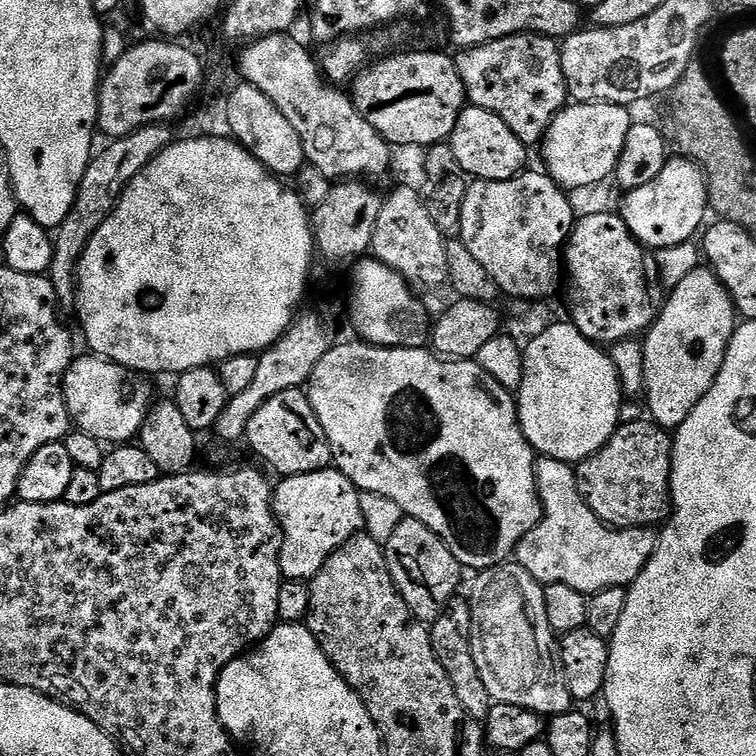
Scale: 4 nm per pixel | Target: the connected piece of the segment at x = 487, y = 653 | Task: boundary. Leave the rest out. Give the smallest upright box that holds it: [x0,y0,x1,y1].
[472,562,574,718]

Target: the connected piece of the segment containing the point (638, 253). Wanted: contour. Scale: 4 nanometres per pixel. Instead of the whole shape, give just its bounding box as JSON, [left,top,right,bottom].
[566,212,662,346]

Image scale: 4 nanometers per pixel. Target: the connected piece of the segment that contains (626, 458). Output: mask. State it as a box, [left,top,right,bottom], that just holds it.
[575,419,673,528]

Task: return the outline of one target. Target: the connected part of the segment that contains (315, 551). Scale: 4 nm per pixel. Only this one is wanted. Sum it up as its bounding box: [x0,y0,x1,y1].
[272,466,365,582]

